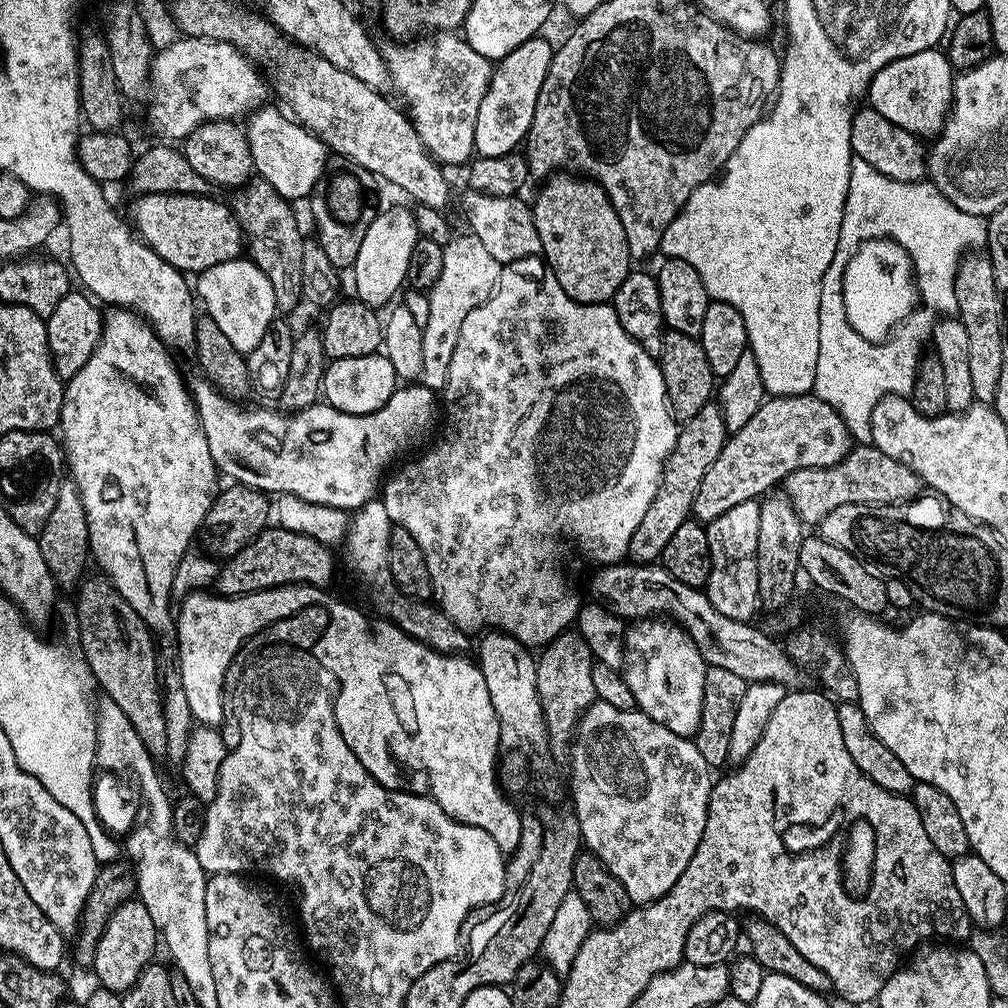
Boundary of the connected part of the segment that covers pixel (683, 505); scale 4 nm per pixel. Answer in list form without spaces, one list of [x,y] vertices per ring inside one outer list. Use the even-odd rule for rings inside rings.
[[[710,402],[698,410],[693,420],[679,429],[674,450],[664,464],[664,473],[658,486],[658,494],[654,494],[654,502],[650,502],[650,510],[642,518],[638,530],[634,530],[634,538],[630,538],[627,559],[634,564],[655,564],[666,550],[666,542],[692,516],[694,498],[698,494],[698,486],[702,486],[702,478],[706,478],[706,470],[722,454],[722,446],[727,442],[730,433],[723,420],[719,403]]]

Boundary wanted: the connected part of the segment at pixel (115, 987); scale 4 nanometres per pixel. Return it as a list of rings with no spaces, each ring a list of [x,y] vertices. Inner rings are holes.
[[[133,898],[126,901],[122,906],[118,906],[112,912],[110,922],[106,922],[106,930],[102,934],[102,938],[98,942],[98,950],[96,957],[92,963],[92,968],[98,979],[99,987],[108,988],[111,992],[125,993],[130,986],[134,986],[134,982],[138,978],[138,974],[142,974],[142,970],[153,959],[152,951],[158,948],[158,933],[154,922],[150,919],[150,914],[146,911],[146,906],[140,904],[139,899]]]

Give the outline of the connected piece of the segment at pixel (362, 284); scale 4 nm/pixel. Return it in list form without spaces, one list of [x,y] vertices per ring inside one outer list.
[[[411,209],[388,210],[381,215],[375,215],[366,230],[352,267],[357,299],[378,310],[386,305],[397,291],[398,294],[401,291],[400,286],[403,287],[407,281],[410,255],[419,237]]]

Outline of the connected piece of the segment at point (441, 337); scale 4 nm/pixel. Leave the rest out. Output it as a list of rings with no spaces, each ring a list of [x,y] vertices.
[[[465,234],[461,240],[449,239],[443,247],[445,257],[442,272],[427,293],[430,318],[422,325],[424,337],[419,383],[433,390],[443,389],[450,374],[450,358],[454,358],[454,346],[458,346],[458,330],[462,330],[466,314],[492,297],[502,267],[497,260],[490,258],[486,246],[482,246],[482,242],[478,242],[478,238],[471,234]]]

